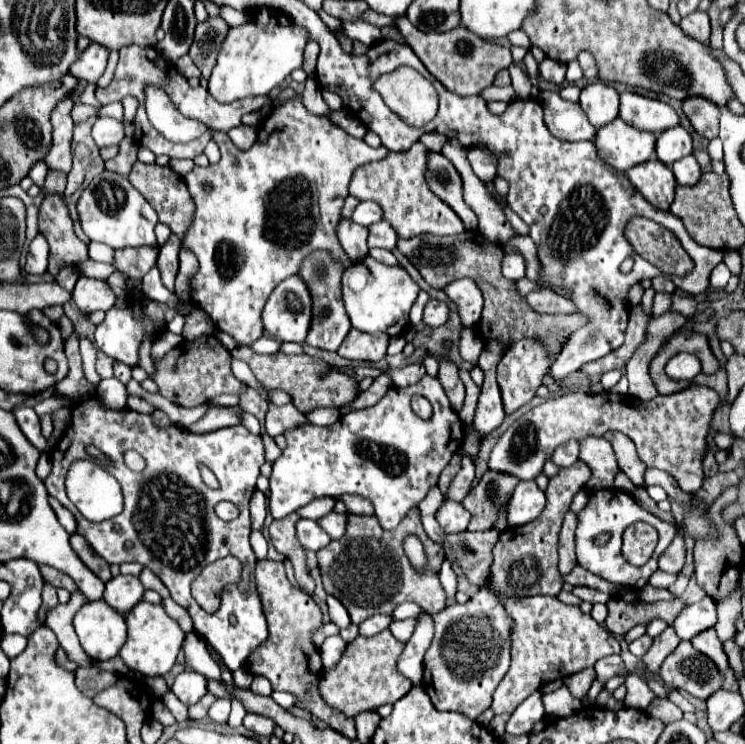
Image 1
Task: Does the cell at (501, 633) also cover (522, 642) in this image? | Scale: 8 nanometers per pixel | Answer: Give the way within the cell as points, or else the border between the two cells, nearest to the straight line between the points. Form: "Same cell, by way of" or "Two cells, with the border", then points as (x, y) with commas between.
Two cells, with the border (490, 708), (494, 692), (509, 670), (512, 643), (512, 621), (503, 609), (503, 606), (498, 602), (496, 594)

